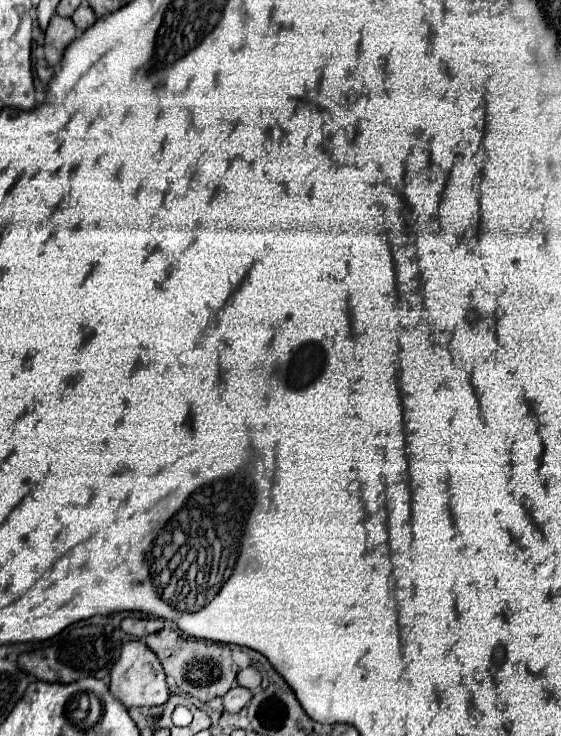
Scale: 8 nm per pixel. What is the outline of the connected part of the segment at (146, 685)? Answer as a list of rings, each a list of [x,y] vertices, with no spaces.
[[[131,640],[123,646],[121,658],[111,670],[111,694],[125,704],[125,708],[131,706],[159,706],[165,704],[169,698],[165,672],[161,668],[161,662],[157,660],[157,654],[143,644],[143,640]]]

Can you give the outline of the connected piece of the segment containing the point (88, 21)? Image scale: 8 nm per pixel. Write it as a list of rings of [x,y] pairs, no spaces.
[[[79,6],[75,10],[75,14],[71,16],[71,20],[75,22],[79,32],[85,32],[87,28],[91,28],[97,22],[97,18],[95,18],[95,14],[93,14],[93,10],[89,6]]]

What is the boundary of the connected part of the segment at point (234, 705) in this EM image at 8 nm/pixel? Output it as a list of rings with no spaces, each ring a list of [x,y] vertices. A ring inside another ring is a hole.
[[[235,686],[235,688],[231,688],[231,690],[223,696],[225,710],[229,710],[229,712],[239,712],[251,698],[253,698],[251,690],[247,690],[247,688],[243,688],[243,686]]]

